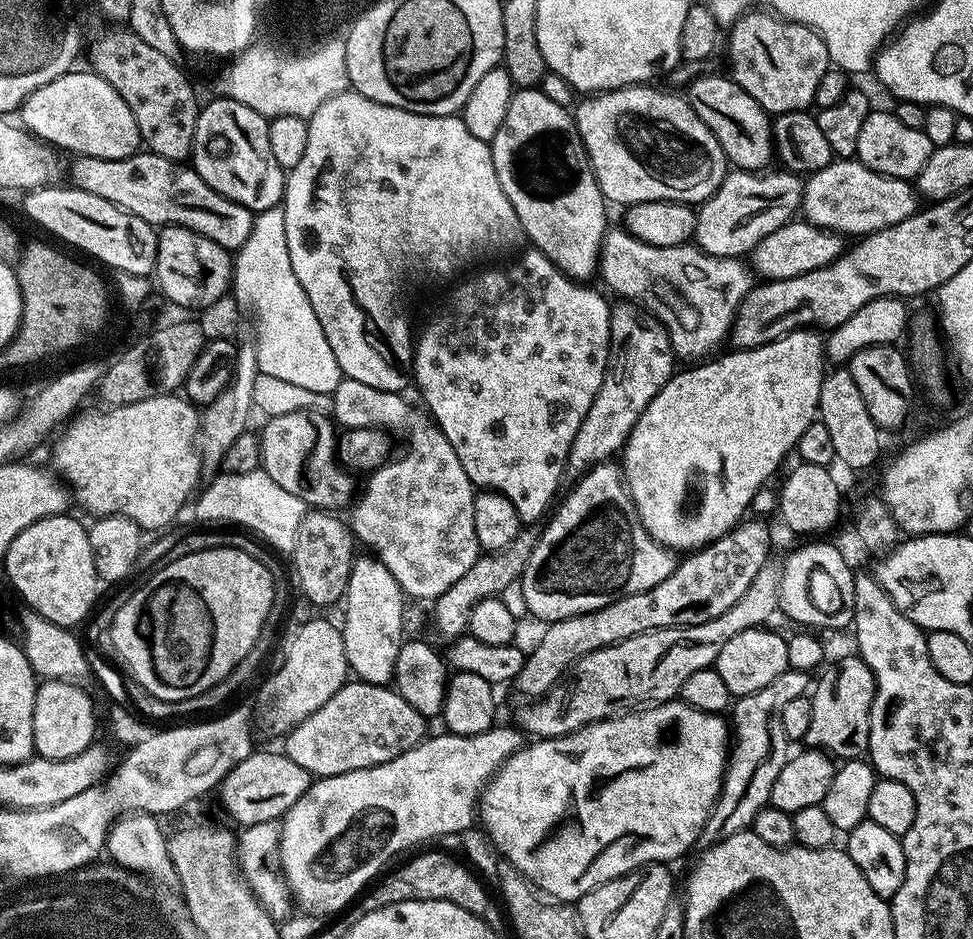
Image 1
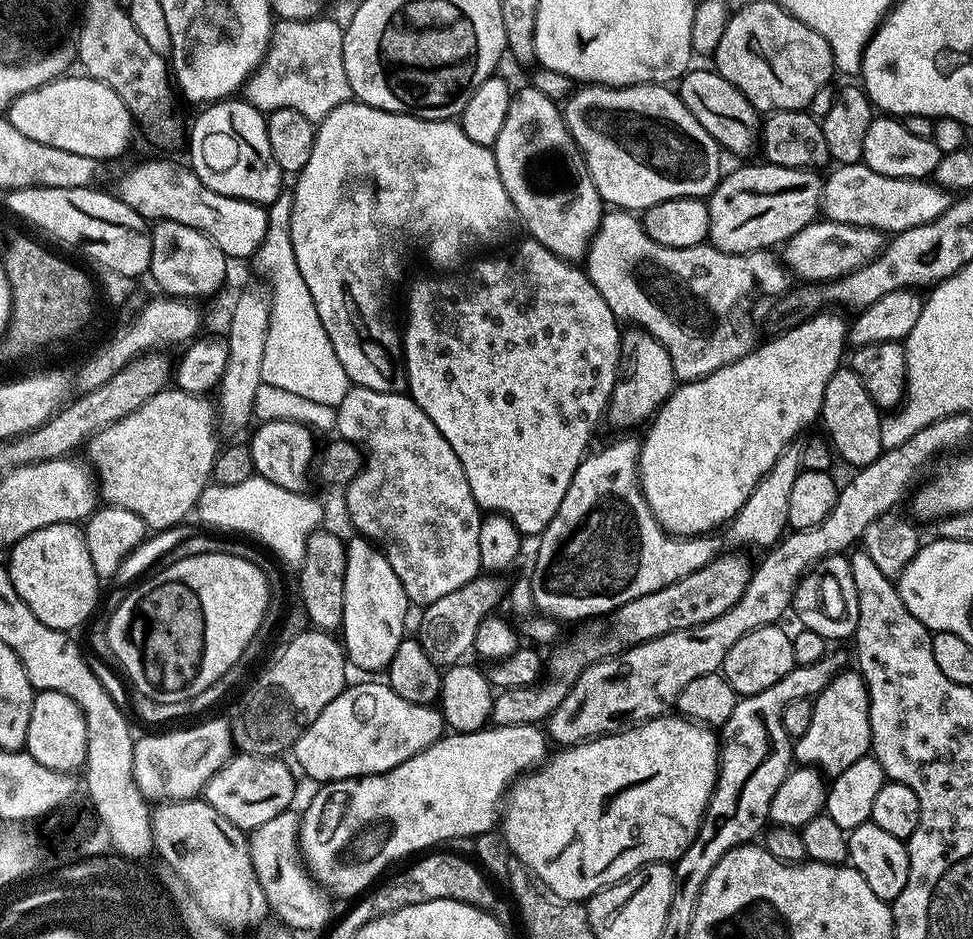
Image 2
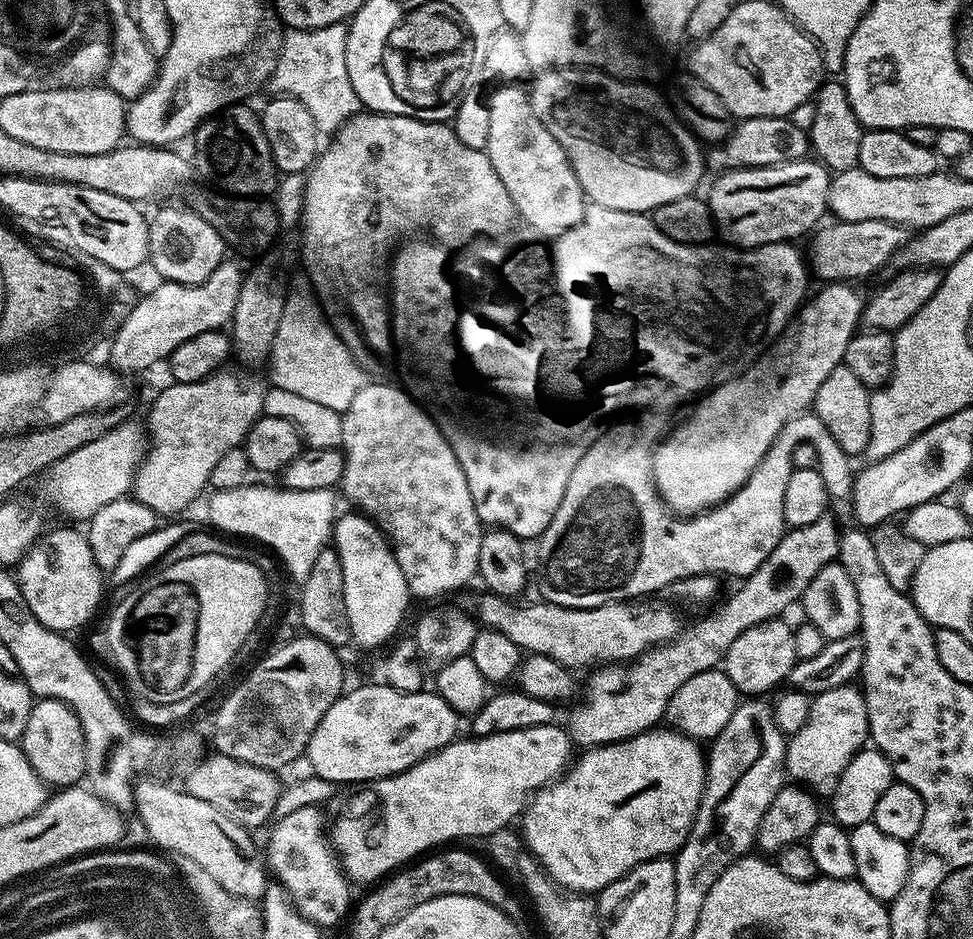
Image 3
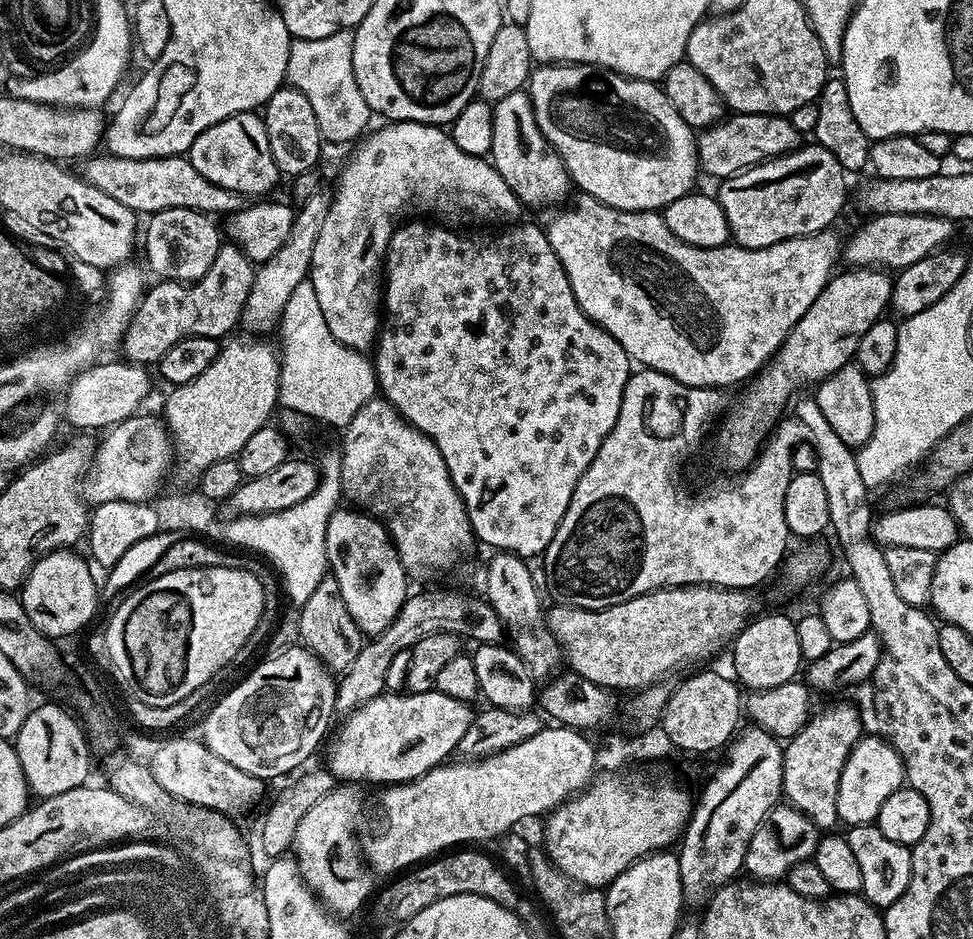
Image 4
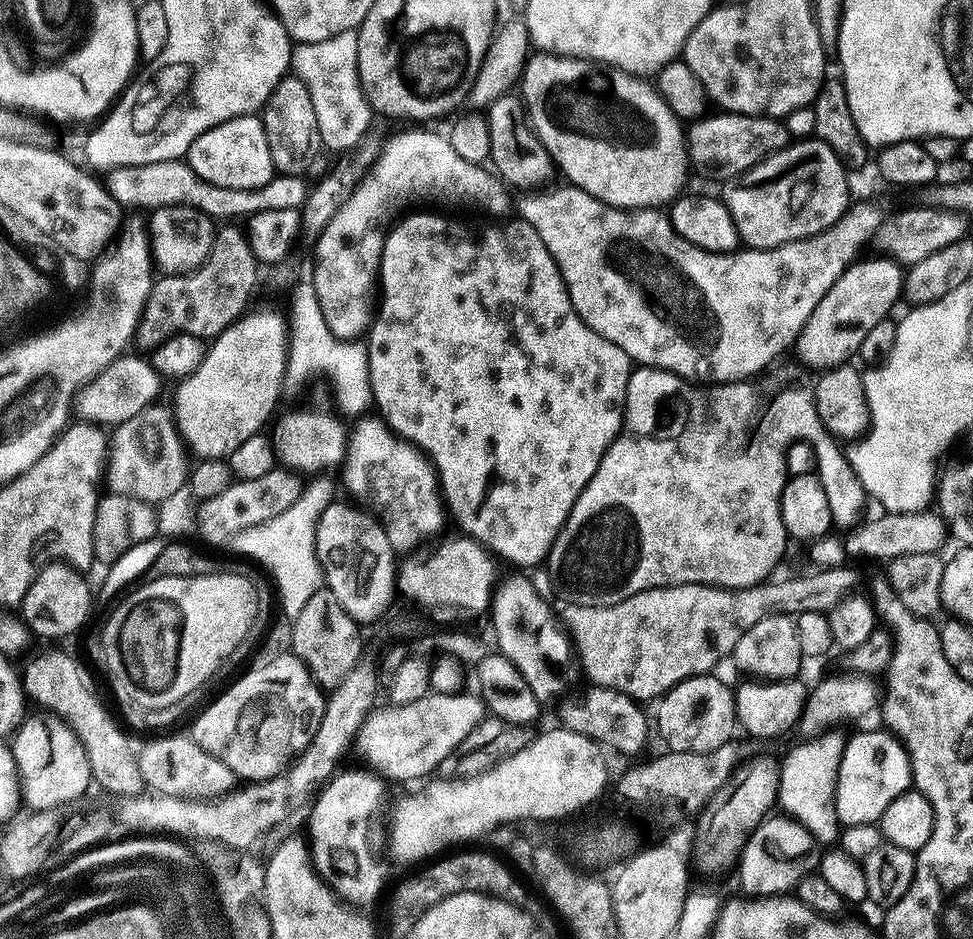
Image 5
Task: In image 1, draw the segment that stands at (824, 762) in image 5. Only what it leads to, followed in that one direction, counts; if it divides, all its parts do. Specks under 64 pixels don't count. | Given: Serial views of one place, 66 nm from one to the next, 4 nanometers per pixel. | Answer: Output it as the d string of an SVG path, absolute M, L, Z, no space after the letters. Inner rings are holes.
M859 654L851 655L842 657L837 664L829 663L819 673L820 681L817 684L815 681L810 692L810 730L806 730L803 739L809 749L823 750L836 758L860 758L868 751L870 710L876 693L876 678Z

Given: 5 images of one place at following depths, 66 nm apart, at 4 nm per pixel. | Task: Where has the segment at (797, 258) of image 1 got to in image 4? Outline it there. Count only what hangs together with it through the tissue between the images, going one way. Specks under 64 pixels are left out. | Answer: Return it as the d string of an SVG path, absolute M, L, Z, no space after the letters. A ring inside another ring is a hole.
M882 214L872 216L865 228L860 228L852 237L847 237L842 248L845 265L854 268L878 268L899 270L918 262L932 253L941 251L952 236L953 221L941 216L926 214Z

